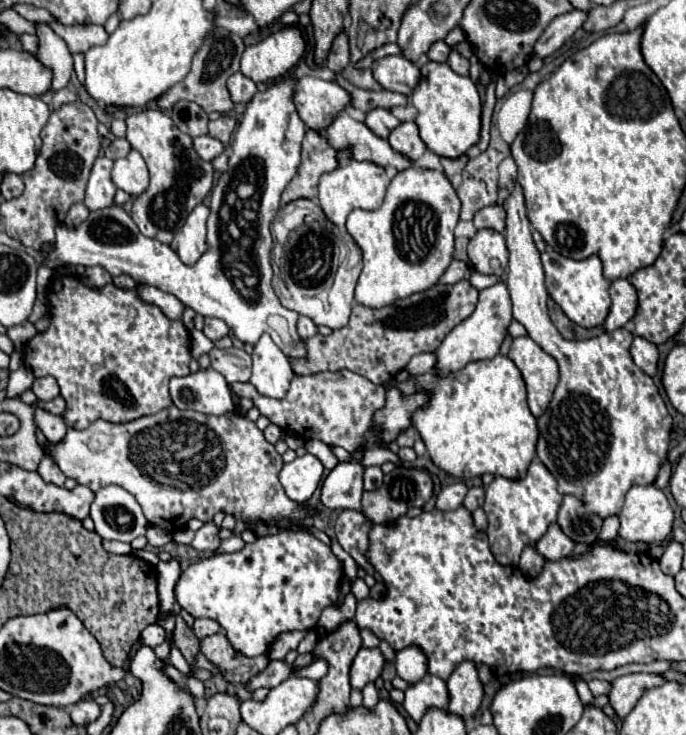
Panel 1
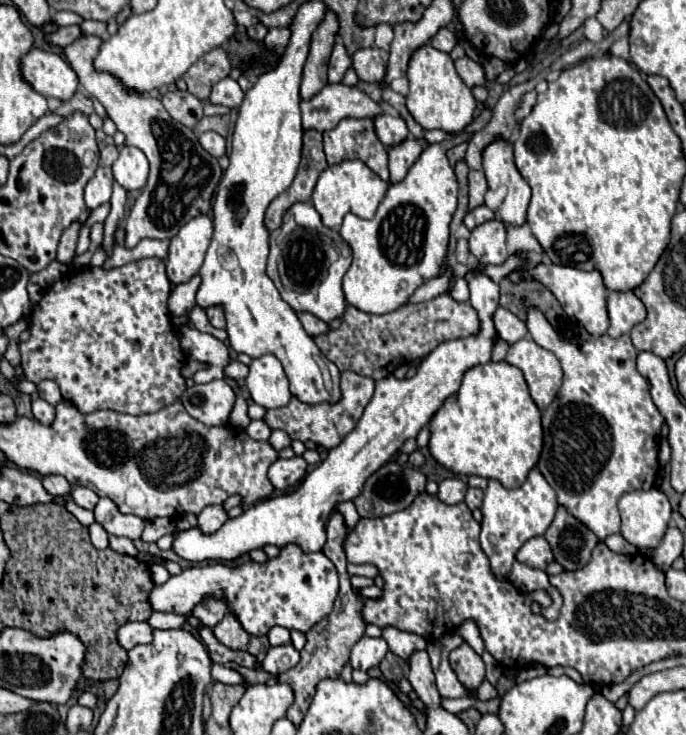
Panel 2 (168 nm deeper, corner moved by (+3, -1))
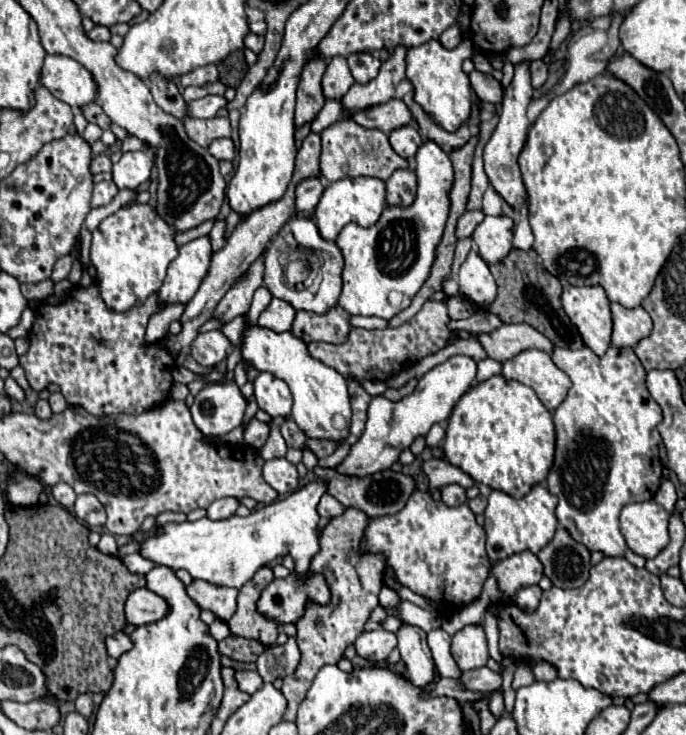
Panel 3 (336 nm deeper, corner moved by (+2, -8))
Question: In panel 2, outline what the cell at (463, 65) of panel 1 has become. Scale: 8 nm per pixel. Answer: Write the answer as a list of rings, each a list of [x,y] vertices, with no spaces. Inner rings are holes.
[[[460,57],[454,61],[456,65],[456,73],[462,77],[462,81],[468,85],[468,87],[474,87],[474,85],[484,85],[486,77],[484,77],[484,69],[480,63],[472,61],[470,57]]]

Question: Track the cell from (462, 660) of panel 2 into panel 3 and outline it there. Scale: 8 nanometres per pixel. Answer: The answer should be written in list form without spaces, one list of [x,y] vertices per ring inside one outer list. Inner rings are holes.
[[[469,624],[461,628],[451,640],[451,654],[463,672],[485,666],[489,660],[489,652],[483,626]]]

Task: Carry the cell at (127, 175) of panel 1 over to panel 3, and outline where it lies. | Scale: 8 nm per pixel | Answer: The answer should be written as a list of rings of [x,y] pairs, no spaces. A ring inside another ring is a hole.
[[[123,152],[121,160],[113,164],[113,182],[123,188],[139,188],[149,180],[153,160],[147,152]]]

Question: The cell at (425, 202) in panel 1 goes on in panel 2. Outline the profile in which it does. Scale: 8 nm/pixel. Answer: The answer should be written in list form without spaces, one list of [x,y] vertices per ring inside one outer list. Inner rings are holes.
[[[466,131],[448,141],[428,145],[408,175],[388,187],[372,219],[360,219],[352,213],[344,217],[340,235],[354,255],[344,275],[344,295],[350,305],[372,315],[392,313],[402,307],[420,285],[440,273],[458,197],[456,175],[446,159],[446,151],[470,137],[472,133]]]

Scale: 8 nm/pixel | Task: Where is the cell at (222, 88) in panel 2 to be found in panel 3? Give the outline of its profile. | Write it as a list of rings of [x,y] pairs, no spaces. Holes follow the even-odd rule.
[[[205,96],[201,100],[193,100],[187,102],[189,112],[185,112],[185,116],[189,118],[213,118],[221,108],[225,108],[227,100],[223,96]]]

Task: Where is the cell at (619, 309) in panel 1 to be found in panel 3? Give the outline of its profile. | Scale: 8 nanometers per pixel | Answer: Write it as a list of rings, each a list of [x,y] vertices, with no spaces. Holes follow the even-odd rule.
[[[611,304],[613,314],[613,338],[611,342],[619,348],[633,348],[639,340],[649,336],[653,330],[651,316],[639,308],[623,308],[621,304]]]

